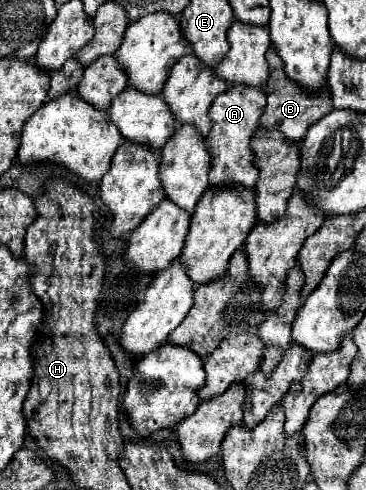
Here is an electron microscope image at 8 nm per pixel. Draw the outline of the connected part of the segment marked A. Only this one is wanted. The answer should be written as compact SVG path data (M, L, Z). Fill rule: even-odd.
M232 85L226 93L218 95L210 107L212 129L208 135L208 145L212 153L210 185L232 185L232 187L254 187L258 181L258 167L254 167L254 151L250 147L252 133L258 127L258 119L266 107L266 91L262 87Z

